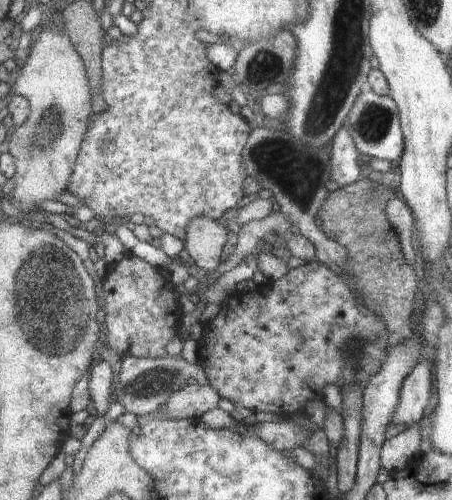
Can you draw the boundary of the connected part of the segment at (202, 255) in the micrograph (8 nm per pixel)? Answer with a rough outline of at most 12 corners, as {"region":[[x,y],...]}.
{"region":[[195,217],[183,242],[201,273],[223,262],[226,220]]}

